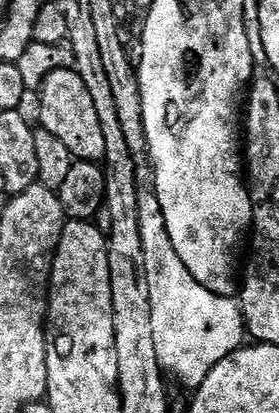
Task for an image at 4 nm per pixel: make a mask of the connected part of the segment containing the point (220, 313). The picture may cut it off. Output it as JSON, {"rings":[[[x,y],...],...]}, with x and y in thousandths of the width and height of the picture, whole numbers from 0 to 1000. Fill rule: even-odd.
{"rings":[[[548,458],[498,460],[495,523],[545,729],[545,816],[559,826],[559,864],[584,901],[620,925],[627,918],[652,937],[706,942],[731,913],[803,874],[803,864],[885,828],[889,804],[857,726],[731,700],[731,690],[659,651],[659,632],[645,632],[631,603],[616,603],[566,470]]]}

